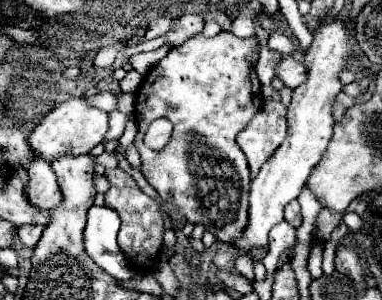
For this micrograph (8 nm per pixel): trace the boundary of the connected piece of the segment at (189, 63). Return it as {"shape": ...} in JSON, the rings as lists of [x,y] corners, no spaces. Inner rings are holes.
{"shape":[[[226,31],[218,33],[216,37],[196,35],[184,45],[172,47],[170,53],[144,75],[142,85],[136,93],[138,135],[134,139],[134,147],[142,157],[142,175],[158,191],[158,195],[164,201],[172,201],[190,223],[202,223],[224,243],[240,237],[248,223],[250,173],[246,157],[236,143],[236,135],[252,121],[258,109],[262,109],[260,81],[254,71],[254,61],[250,61],[250,55],[258,53],[260,39],[256,35],[246,39],[240,39]],[[160,117],[166,117],[174,125],[174,131],[164,149],[152,151],[144,145],[142,137],[150,123]]]}

